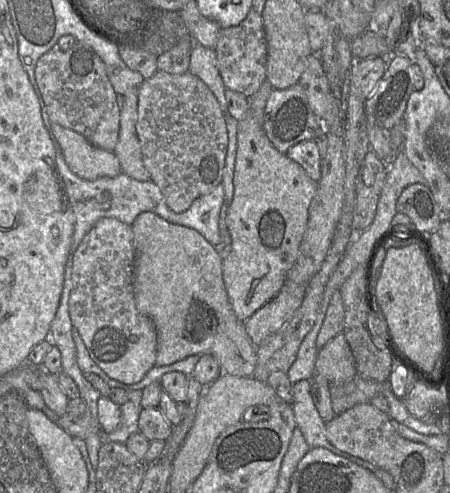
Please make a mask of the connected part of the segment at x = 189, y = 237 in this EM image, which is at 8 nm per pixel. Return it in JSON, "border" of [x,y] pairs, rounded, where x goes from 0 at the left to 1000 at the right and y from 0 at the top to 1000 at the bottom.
{"border":[[[342,430],[311,432],[291,456],[300,491],[296,586],[304,627],[338,647],[349,673],[347,742],[380,740],[427,720],[471,720],[491,757],[560,765],[569,702],[558,694],[544,653],[536,653],[509,613],[493,562],[493,525],[436,467],[382,454]]]}

